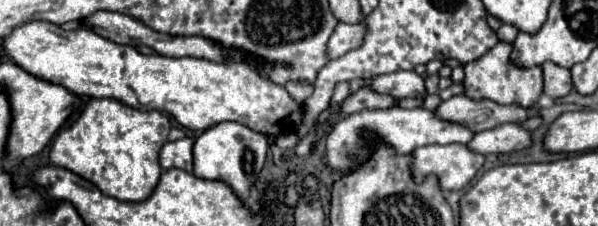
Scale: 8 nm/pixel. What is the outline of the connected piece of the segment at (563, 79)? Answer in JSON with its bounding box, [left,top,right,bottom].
[543,62,573,98]

